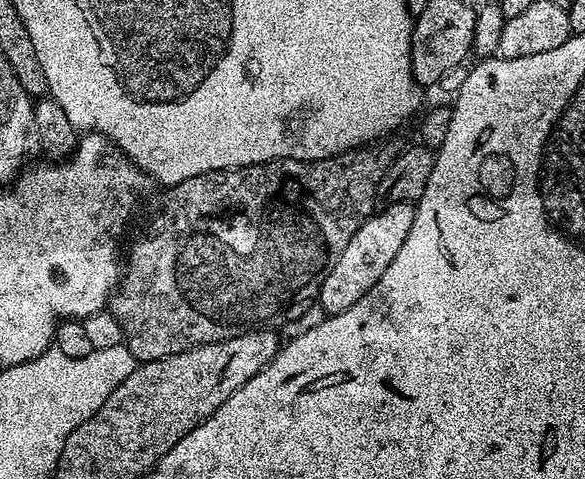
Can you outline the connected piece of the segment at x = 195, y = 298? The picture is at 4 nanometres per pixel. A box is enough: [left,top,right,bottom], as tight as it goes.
[108,146,395,361]

